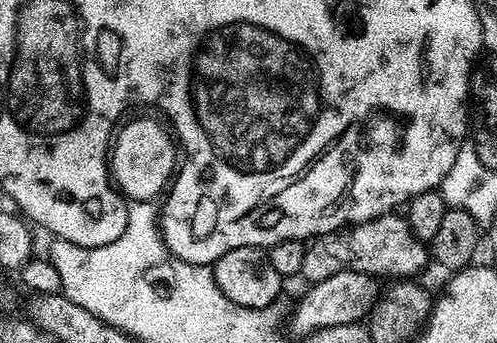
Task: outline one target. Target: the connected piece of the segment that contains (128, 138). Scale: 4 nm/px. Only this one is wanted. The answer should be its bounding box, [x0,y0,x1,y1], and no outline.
[103,100,189,220]

